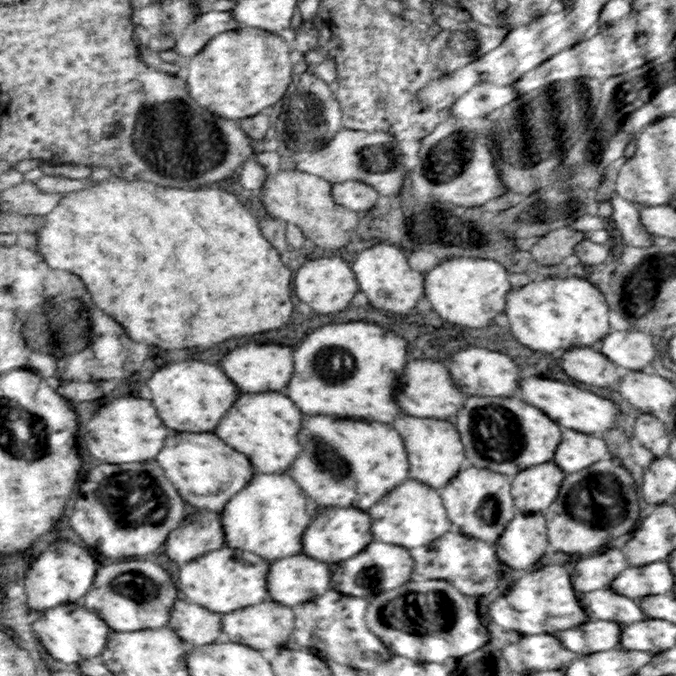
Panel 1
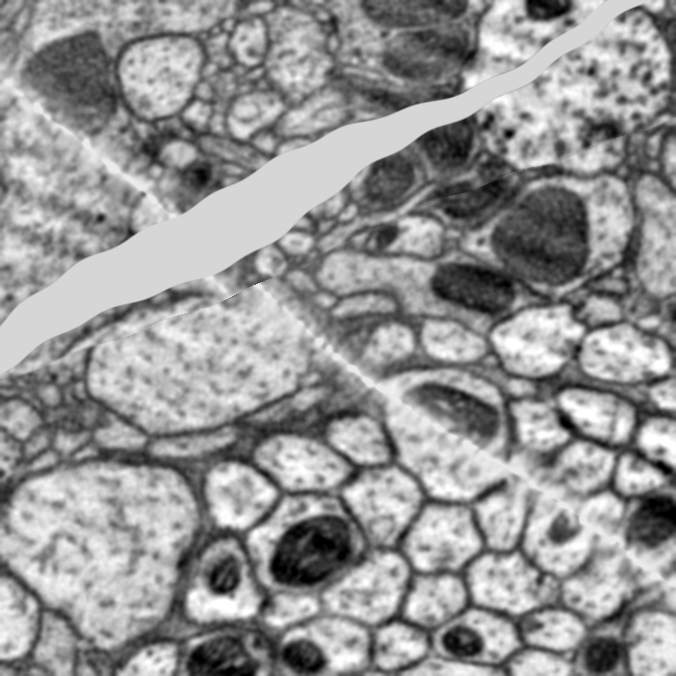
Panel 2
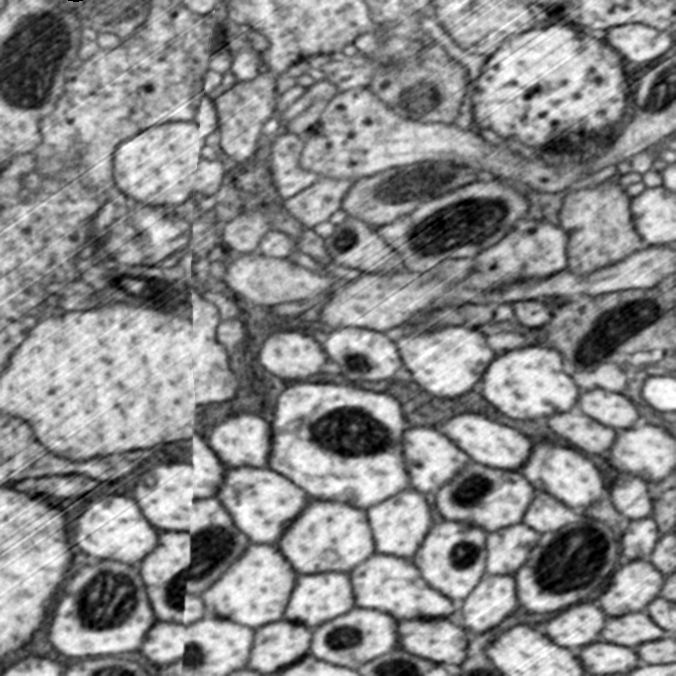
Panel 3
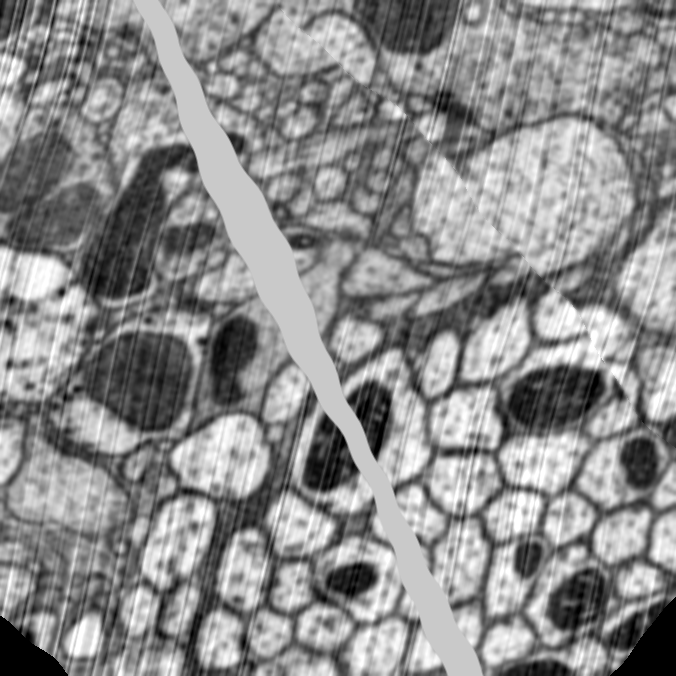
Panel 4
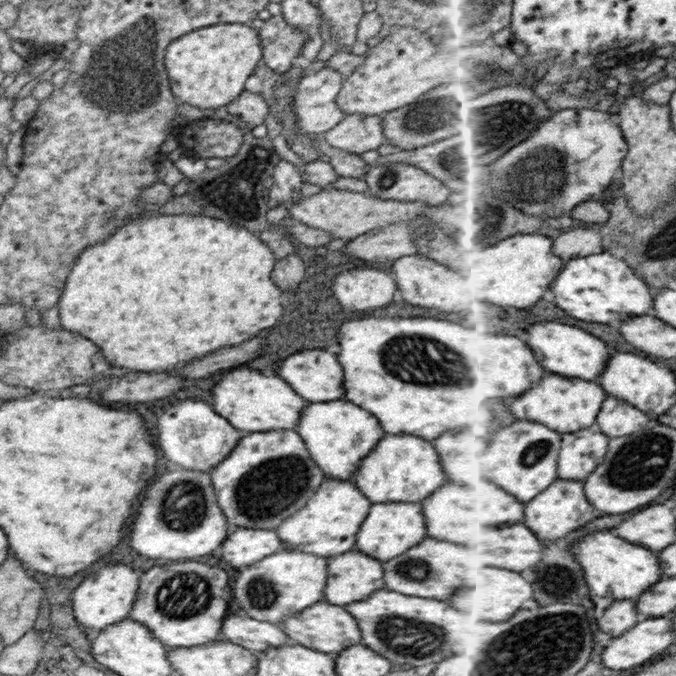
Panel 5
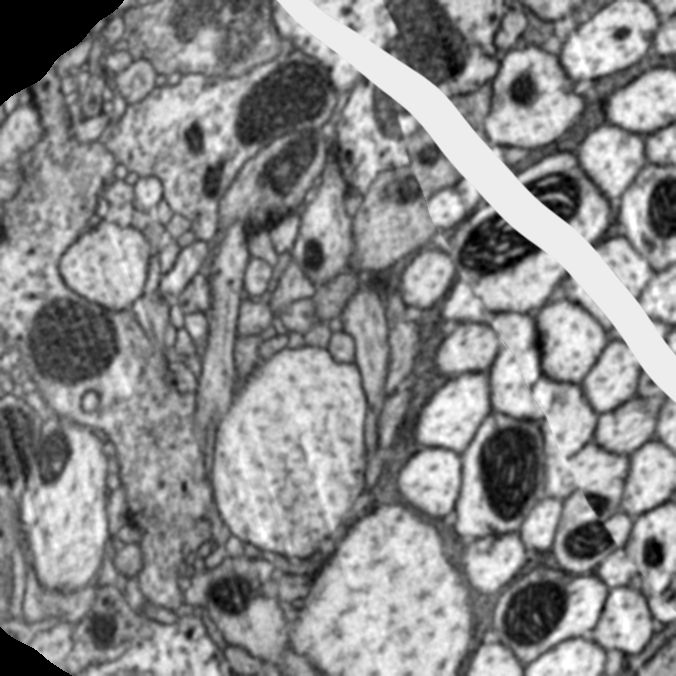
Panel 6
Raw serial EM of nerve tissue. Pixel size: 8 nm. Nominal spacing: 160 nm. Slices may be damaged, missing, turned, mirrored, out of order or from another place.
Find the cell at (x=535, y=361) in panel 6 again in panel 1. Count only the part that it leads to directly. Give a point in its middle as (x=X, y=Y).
(x=267, y=427)

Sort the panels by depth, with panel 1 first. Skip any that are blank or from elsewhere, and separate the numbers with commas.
1, 3, 5, 2, 4, 6

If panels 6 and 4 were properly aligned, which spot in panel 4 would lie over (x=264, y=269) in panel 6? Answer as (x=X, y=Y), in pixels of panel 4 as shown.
(x=333, y=187)

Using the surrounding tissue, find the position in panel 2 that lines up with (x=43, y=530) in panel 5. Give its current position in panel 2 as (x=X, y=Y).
(x=81, y=598)

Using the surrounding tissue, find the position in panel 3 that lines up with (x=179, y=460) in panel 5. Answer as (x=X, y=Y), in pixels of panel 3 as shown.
(x=113, y=562)

